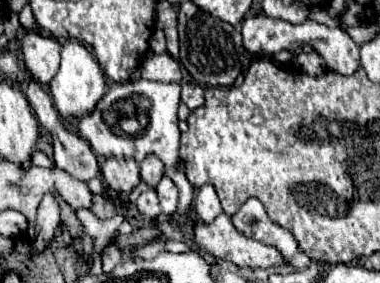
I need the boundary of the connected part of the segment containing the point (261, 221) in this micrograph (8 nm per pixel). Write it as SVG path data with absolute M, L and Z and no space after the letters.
M248 199L248 201L232 215L232 221L234 221L234 227L236 227L240 233L258 239L258 241L262 241L264 245L276 247L276 249L282 253L282 257L286 259L286 263L290 263L292 257L294 257L294 253L300 251L298 241L294 239L292 231L280 227L278 223L274 223L274 221L266 215L266 209L264 209L264 205L262 205L258 199Z

